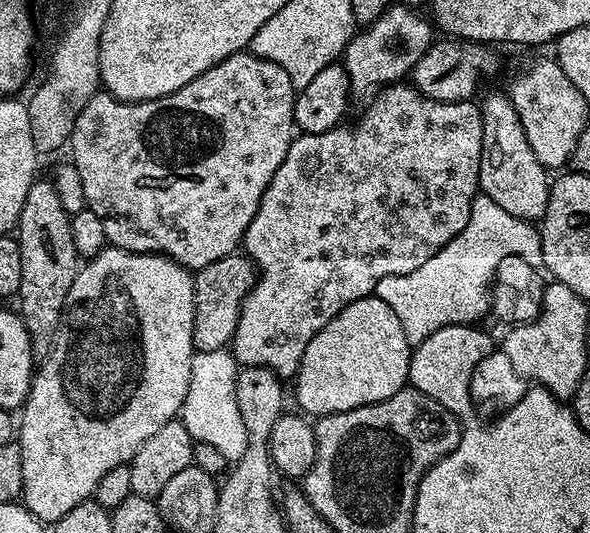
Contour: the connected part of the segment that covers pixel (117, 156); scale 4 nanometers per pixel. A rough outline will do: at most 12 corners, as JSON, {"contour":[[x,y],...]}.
{"contour":[[281,65],[79,110],[106,242],[236,254],[296,130]]}

